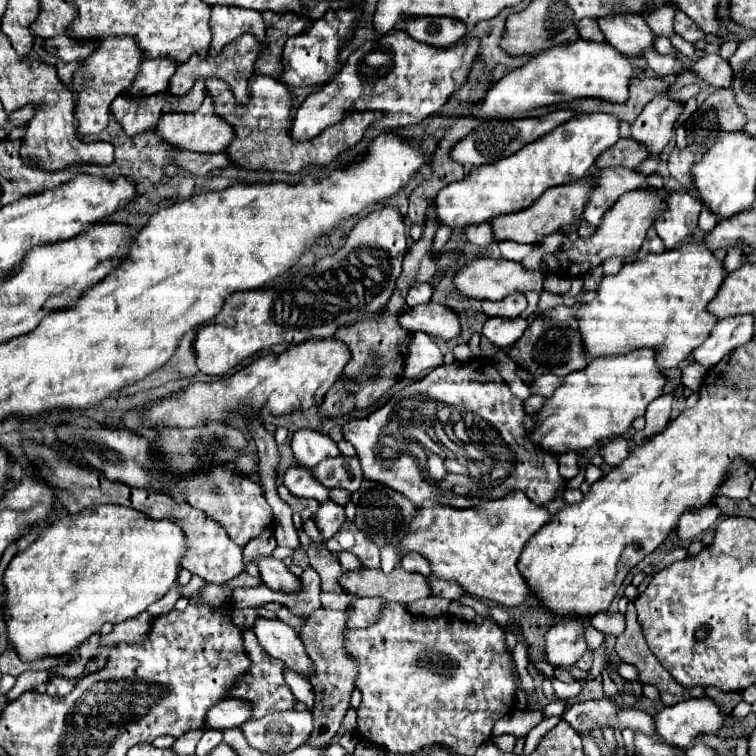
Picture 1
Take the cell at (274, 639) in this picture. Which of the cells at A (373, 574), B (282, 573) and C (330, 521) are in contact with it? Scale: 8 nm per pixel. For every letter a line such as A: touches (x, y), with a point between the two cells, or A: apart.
A: apart
B: apart
C: apart

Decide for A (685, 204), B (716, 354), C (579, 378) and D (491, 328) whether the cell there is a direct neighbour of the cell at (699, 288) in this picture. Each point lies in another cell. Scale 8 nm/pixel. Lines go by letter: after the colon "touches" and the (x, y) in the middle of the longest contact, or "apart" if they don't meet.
A: touches (675, 247)
B: touches (704, 340)
C: touches (631, 351)
D: apart

